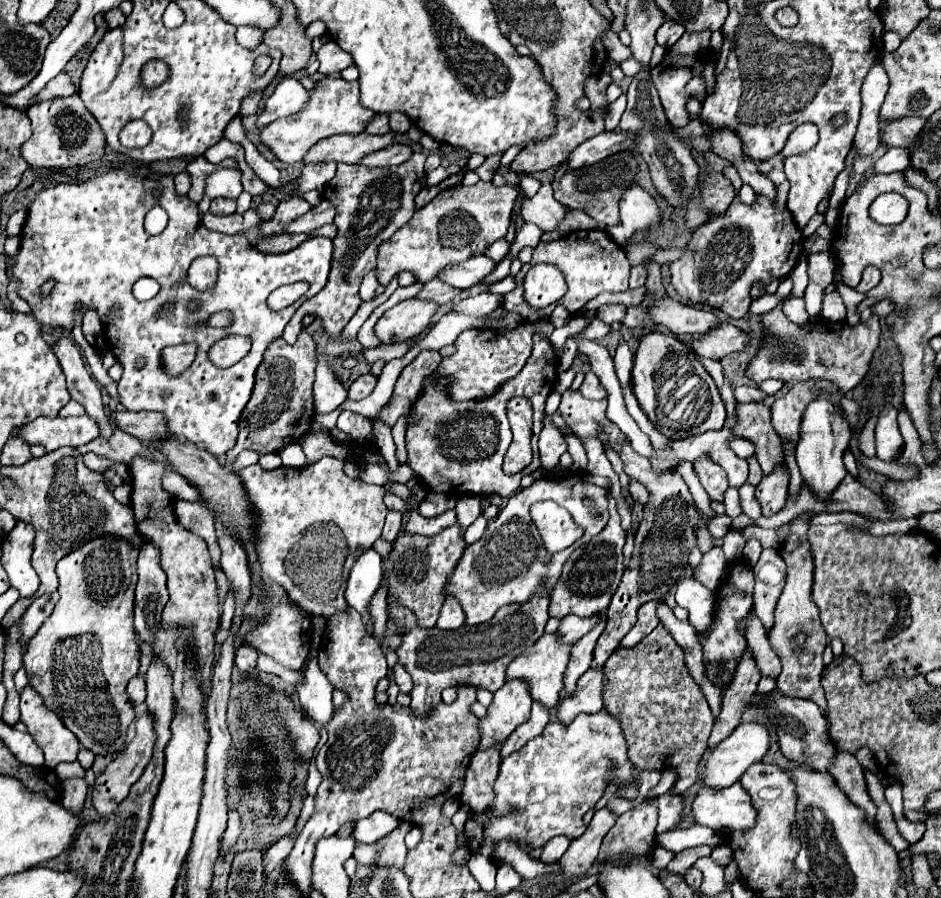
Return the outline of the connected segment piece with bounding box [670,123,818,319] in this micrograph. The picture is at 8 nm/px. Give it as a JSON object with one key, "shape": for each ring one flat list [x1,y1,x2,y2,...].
{"shape":[[798,125,786,142,780,155,762,161,758,169,766,175,770,175,772,181,776,181,776,187,780,191,776,205,768,199,758,195,758,201,754,205,744,205,738,197,730,203,728,211,708,223,704,223,700,229,694,231,688,247,690,251,674,261,670,265,672,285,680,293,680,297,688,299,690,303,708,305,712,309,722,311,724,315,732,319,742,319,748,315,750,309,750,287,756,281,764,281,766,285,774,279,786,277,792,267,798,263,800,253,804,249,804,237,800,229,792,221,792,213,786,209,786,197,788,197,788,179,784,175,782,159,786,155,804,153,812,149,818,143,818,129,816,125]]}

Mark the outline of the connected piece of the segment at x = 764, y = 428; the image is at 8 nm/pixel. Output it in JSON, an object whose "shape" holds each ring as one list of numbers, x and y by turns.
{"shape":[[742,403,736,411,734,435,744,437,756,445,756,457,764,473,770,473,772,467,782,459,780,437,776,435,770,423,770,407,764,403]]}

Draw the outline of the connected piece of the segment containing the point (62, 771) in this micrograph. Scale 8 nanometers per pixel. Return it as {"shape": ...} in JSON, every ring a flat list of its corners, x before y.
{"shape":[[76,760,74,762,60,763,54,769,55,774,61,782,68,778,80,777,84,778,86,770]]}

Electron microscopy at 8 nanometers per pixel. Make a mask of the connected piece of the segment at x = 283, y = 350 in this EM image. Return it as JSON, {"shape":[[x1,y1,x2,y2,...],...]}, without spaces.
{"shape":[[302,331,294,345,286,345,280,337,264,353,264,361,256,371,256,385,252,397,238,421,236,445,226,453,226,463,232,465,244,449,274,453,290,441,296,441,308,431,314,415,312,407,312,383,316,369,316,343,312,335]]}

